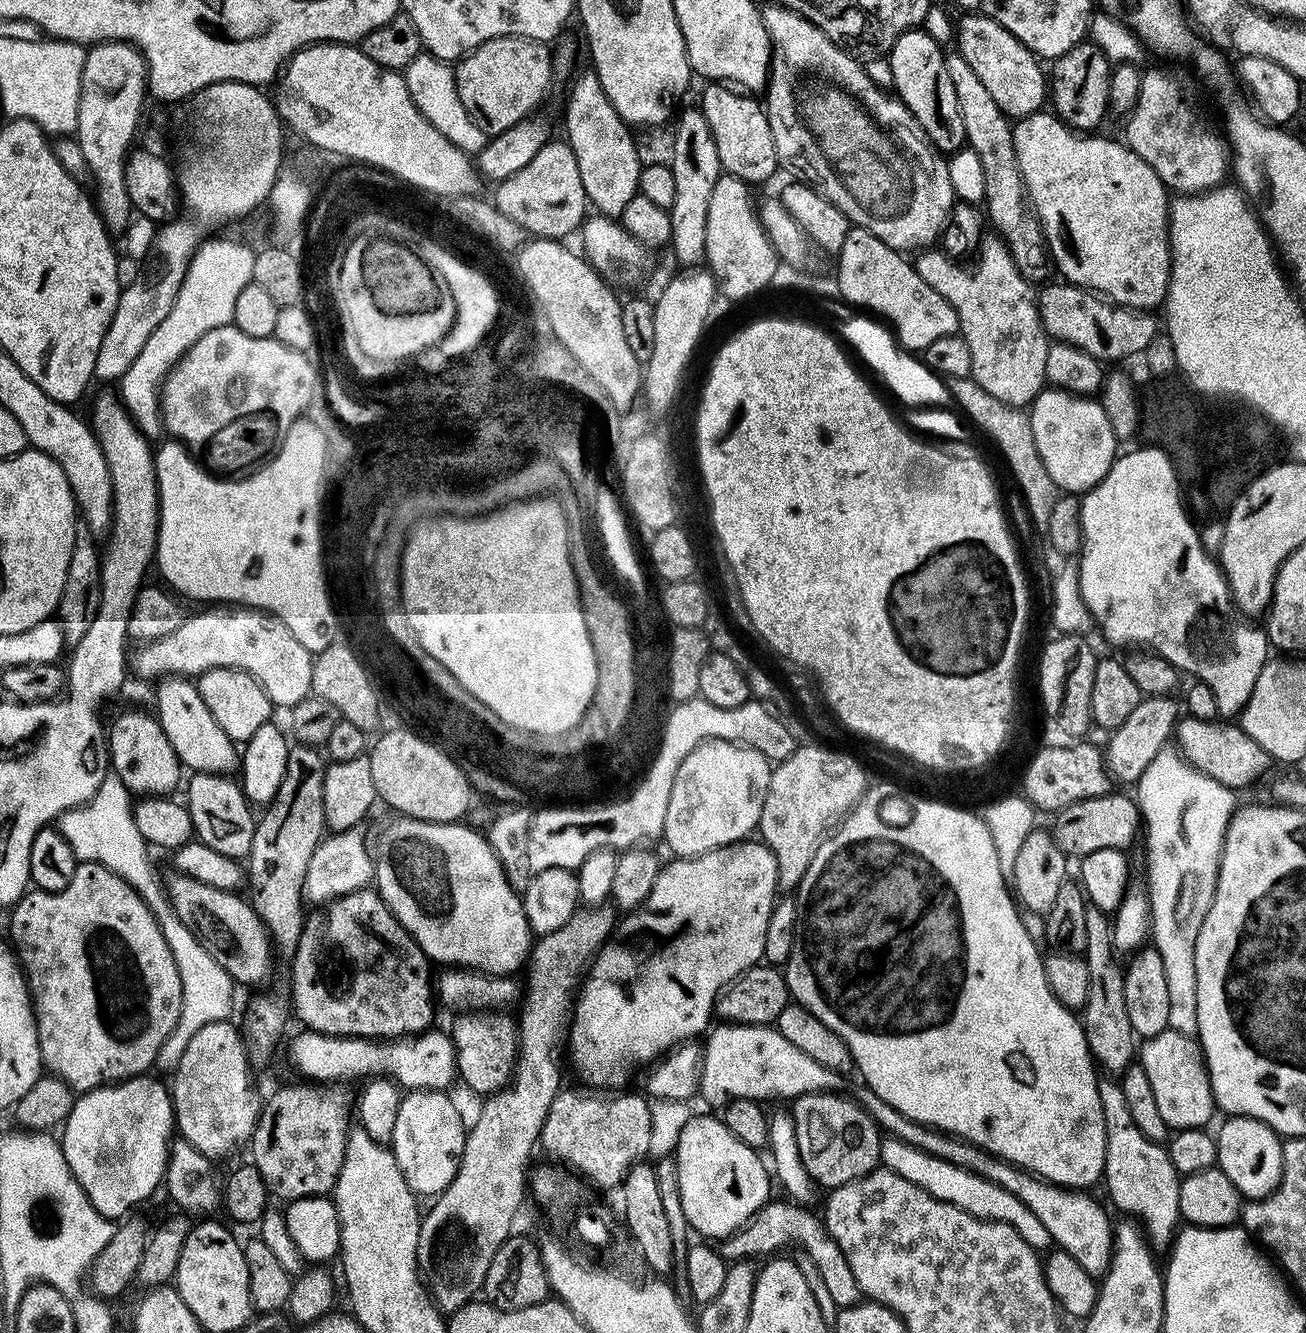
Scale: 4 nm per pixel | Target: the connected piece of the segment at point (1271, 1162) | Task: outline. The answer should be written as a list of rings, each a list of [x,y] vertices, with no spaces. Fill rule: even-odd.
[[[1234,1116],[1225,1119],[1220,1132],[1215,1133],[1218,1146],[1216,1163],[1220,1171],[1234,1182],[1241,1197],[1260,1200],[1268,1196],[1280,1184],[1284,1173],[1284,1145],[1281,1137],[1268,1124],[1249,1116]]]

